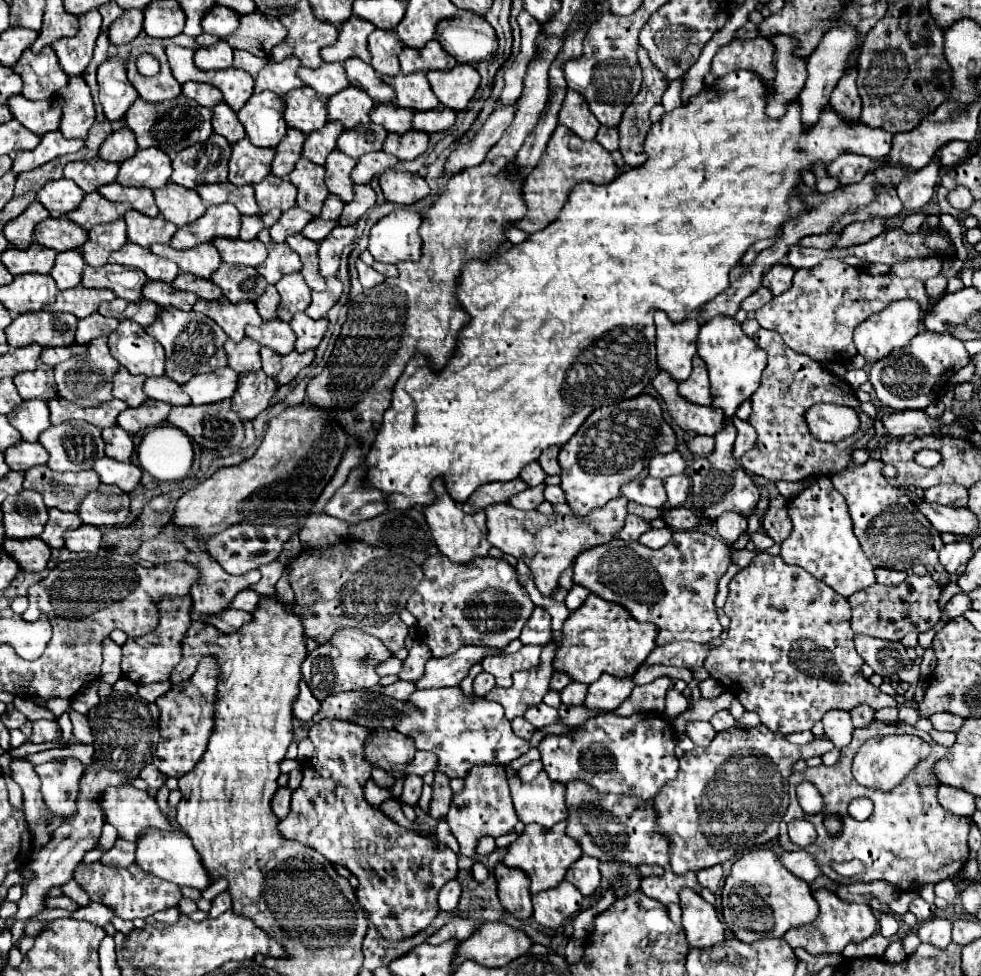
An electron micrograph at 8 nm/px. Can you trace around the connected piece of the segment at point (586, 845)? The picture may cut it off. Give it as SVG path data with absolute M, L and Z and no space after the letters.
M571 780L567 784L567 834L577 840L583 848L583 854L595 856L601 862L619 862L619 864L659 864L664 869L670 868L667 854L667 840L655 826L653 806L635 804L625 796L625 804L617 804L613 800L597 794L593 786L581 780Z

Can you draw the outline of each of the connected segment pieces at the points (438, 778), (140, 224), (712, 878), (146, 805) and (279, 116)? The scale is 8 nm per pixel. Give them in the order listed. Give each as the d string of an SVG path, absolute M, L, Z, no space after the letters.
M435 772L435 782L433 782L433 800L431 800L431 816L433 818L443 818L451 806L451 786L449 786L449 776L443 772Z
M129 210L125 214L125 224L129 242L145 248L149 248L151 244L169 244L177 232L177 226L173 226L173 222L165 222L165 218L161 216L143 216L137 210Z
M711 866L709 870L699 870L697 878L699 878L703 888L709 888L711 892L717 892L719 884L721 884L721 878L723 878L723 870L721 870L721 866Z
M129 784L123 786L107 786L97 800L103 808L105 822L111 824L119 838L137 840L143 828L171 828L165 814L161 814L155 798L151 798L145 790L137 790Z
M273 92L253 94L249 102L237 112L253 146L277 148L277 144L287 134L287 124L283 118L285 102Z

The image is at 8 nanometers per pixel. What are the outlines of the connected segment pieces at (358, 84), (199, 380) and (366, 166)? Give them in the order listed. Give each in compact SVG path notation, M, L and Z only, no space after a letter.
M349 58L345 62L345 70L347 70L351 86L355 86L359 90L365 90L377 104L395 100L393 90L381 80L381 76L369 64L361 62L359 58Z
M231 368L217 370L213 374L199 374L197 378L183 384L183 390L191 396L193 404L213 404L231 398L237 390L237 372Z
M377 152L377 154L365 154L365 158L359 158L351 178L355 184L371 184L375 176L381 176L387 168L393 168L399 160L391 154Z

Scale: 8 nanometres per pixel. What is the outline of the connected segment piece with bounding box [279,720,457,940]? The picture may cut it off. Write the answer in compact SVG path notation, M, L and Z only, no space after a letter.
M321 720L309 728L309 740L315 746L309 764L305 762L303 782L293 792L291 812L287 818L279 822L279 830L285 838L293 838L301 844L309 844L317 852L321 852L329 862L347 866L355 876L359 876L357 898L359 904L369 912L371 922L377 930L389 940L401 940L407 936L425 930L433 916L437 914L437 894L443 884L457 878L457 854L441 842L432 842L413 830L407 830L387 818L377 806L371 806L363 795L361 784L369 778L371 768L361 758L361 750L365 744L365 734L369 728L343 722L343 720Z

